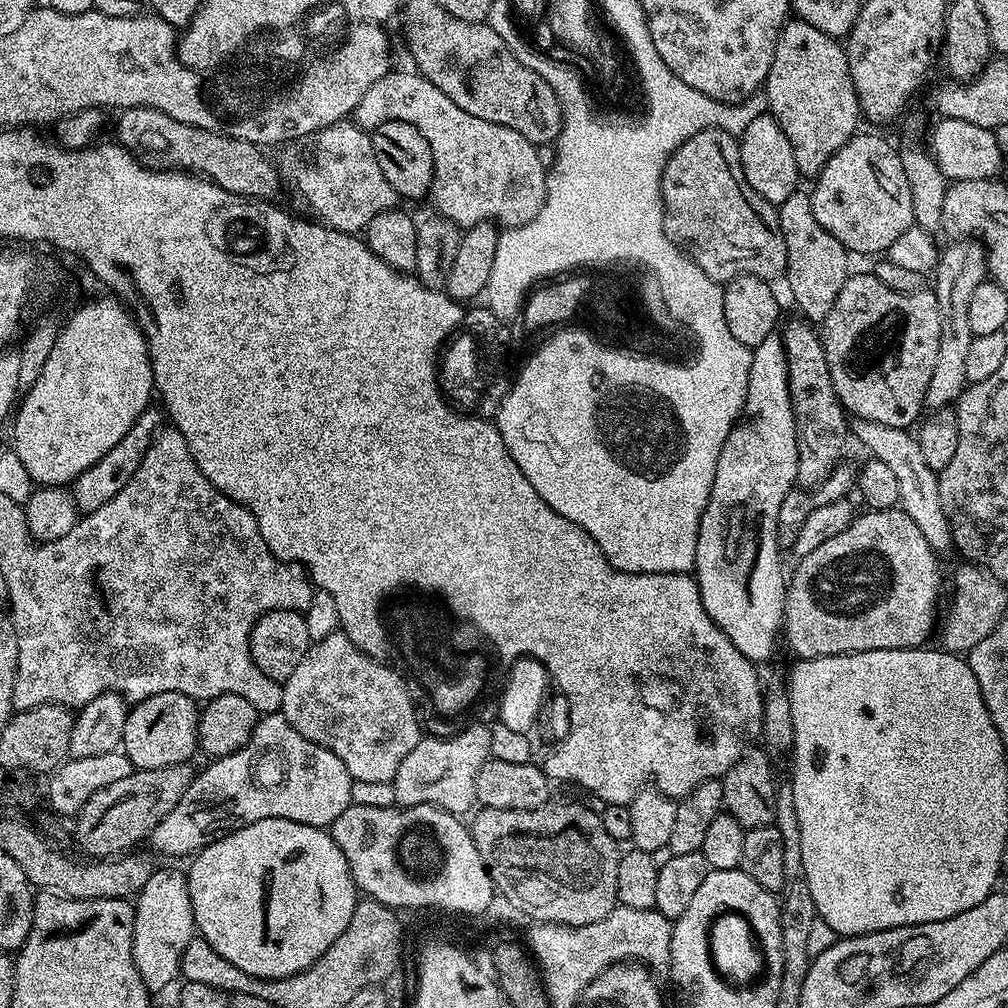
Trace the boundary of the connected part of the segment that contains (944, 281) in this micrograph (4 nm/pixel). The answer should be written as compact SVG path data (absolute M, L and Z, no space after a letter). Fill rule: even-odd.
M965 238L959 242L949 243L949 245L948 249L945 247L941 251L934 269L934 277L936 276L934 291L938 298L938 314L942 318L942 334L938 334L938 358L934 362L934 374L930 374L930 386L926 386L926 398L924 399L925 405L932 410L955 405L968 384L966 357L973 337L969 321L970 302L974 290L978 290L980 283L988 276L988 250L979 239Z

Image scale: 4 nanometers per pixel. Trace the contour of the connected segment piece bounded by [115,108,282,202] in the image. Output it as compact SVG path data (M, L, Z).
M125 108L116 120L116 136L121 148L131 152L145 168L175 170L195 174L212 181L230 194L251 196L261 202L272 202L282 187L282 177L277 165L263 156L257 145L239 140L217 130L208 132L205 128L190 126L162 114L153 108Z

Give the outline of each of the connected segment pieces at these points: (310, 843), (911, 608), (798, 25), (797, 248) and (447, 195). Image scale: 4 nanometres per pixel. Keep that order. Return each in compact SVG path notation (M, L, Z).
M262 818L262 822L254 822L250 826L234 830L228 836L218 838L201 852L195 853L191 857L190 863L192 865L186 868L186 875L190 890L190 906L194 906L194 922L197 933L206 942L210 942L210 946L214 946L214 950L218 950L218 954L222 954L222 958L226 958L226 962L234 962L234 966L238 966L238 970L259 980L281 980L306 970L311 964L318 962L318 958L322 958L322 954L326 954L326 950L330 950L330 946L334 946L338 934L342 934L342 930L346 930L346 926L350 926L350 914L354 914L358 889L356 883L352 881L350 866L346 862L342 850L338 850L331 831L306 826L302 822L290 822L286 818Z
M899 507L881 508L879 510L865 511L865 516L857 515L842 530L842 534L834 534L834 538L826 538L818 550L799 557L796 573L791 573L786 584L786 595L782 601L782 636L788 639L788 644L797 653L801 660L813 660L823 656L844 656L847 652L865 652L866 650L898 650L899 648L923 648L933 639L934 629L938 624L938 612L936 616L936 599L940 596L940 568L936 565L937 553L922 538L922 530L914 526L914 518L906 514Z
M789 19L780 32L780 37L774 50L774 62L770 62L768 79L762 89L766 97L766 108L772 117L782 126L782 134L790 138L790 146L794 150L794 162L798 166L801 177L815 178L846 146L850 137L857 135L856 123L861 123L862 113L858 94L854 90L854 82L850 78L850 66L844 53L844 44L837 37L822 34L818 26L810 26L810 22Z
M798 190L786 198L786 202L778 205L780 213L780 233L786 242L786 281L796 304L800 307L799 315L809 322L822 322L834 301L838 299L838 290L847 282L850 269L848 249L814 218L812 197L807 191Z
M388 71L385 76L378 78L378 82L374 82L374 86L370 86L370 90L366 90L366 94L362 94L358 112L364 115L365 129L371 130L386 122L406 122L414 126L422 138L426 138L434 160L430 200L436 203L435 211L453 220L457 228L463 230L489 222L495 222L501 229L517 228L530 222L534 214L542 210L548 175L546 164L540 161L541 149L506 126L486 122L486 118L474 118L474 114L466 114L462 106L450 102L450 98L446 98L446 94L442 94L434 82L419 72Z

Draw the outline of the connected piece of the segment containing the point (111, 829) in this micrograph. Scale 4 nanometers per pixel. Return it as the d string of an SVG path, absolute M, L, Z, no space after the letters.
M187 763L148 771L133 769L130 775L98 789L73 821L74 838L81 850L92 858L112 858L137 847L137 843L145 841L154 826L181 801L196 773L192 767Z

